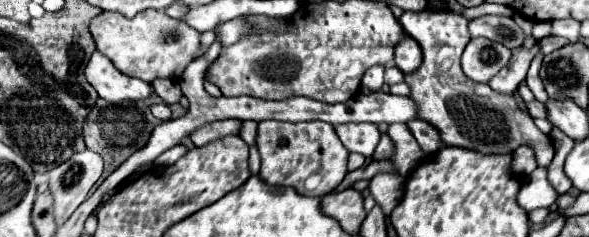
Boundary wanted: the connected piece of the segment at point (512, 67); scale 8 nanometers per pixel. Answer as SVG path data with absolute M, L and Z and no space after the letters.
M535 42L531 50L527 50L527 48L515 50L507 68L501 68L501 72L495 78L491 78L489 86L501 94L513 94L517 90L517 86L525 80L527 68L537 52L539 52L539 42Z

